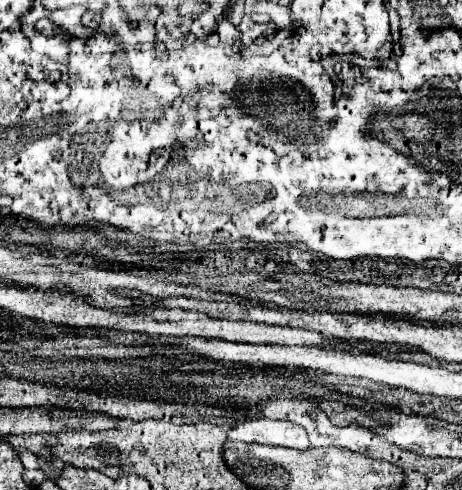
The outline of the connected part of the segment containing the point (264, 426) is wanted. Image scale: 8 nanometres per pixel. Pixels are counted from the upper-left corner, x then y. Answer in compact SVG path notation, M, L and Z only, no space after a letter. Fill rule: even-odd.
M266 418L242 422L242 424L234 426L228 432L228 440L246 442L246 444L270 444L270 446L296 448L296 450L310 448L306 430L302 426L296 426L292 422L266 420Z

